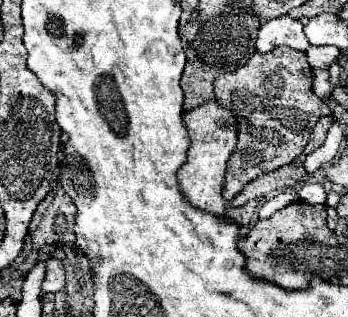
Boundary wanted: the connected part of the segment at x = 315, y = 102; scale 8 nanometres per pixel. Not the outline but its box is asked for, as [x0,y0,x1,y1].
[215,47,332,201]

